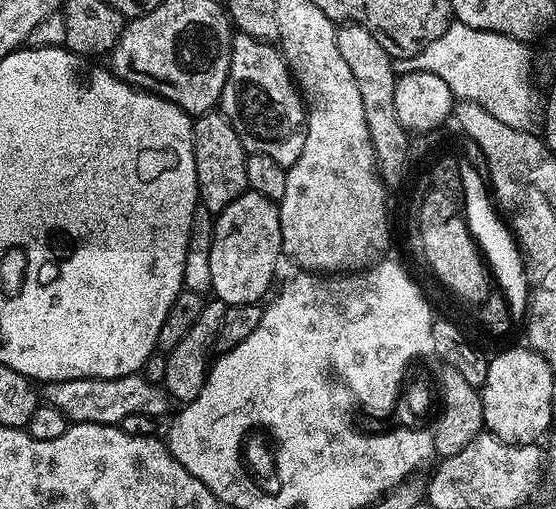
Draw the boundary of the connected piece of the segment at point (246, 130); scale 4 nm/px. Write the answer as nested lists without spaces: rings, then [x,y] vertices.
[[[234,35],[229,80],[221,91],[219,108],[250,149],[275,158],[286,170],[299,158],[305,141],[307,113],[293,74],[272,43]]]

